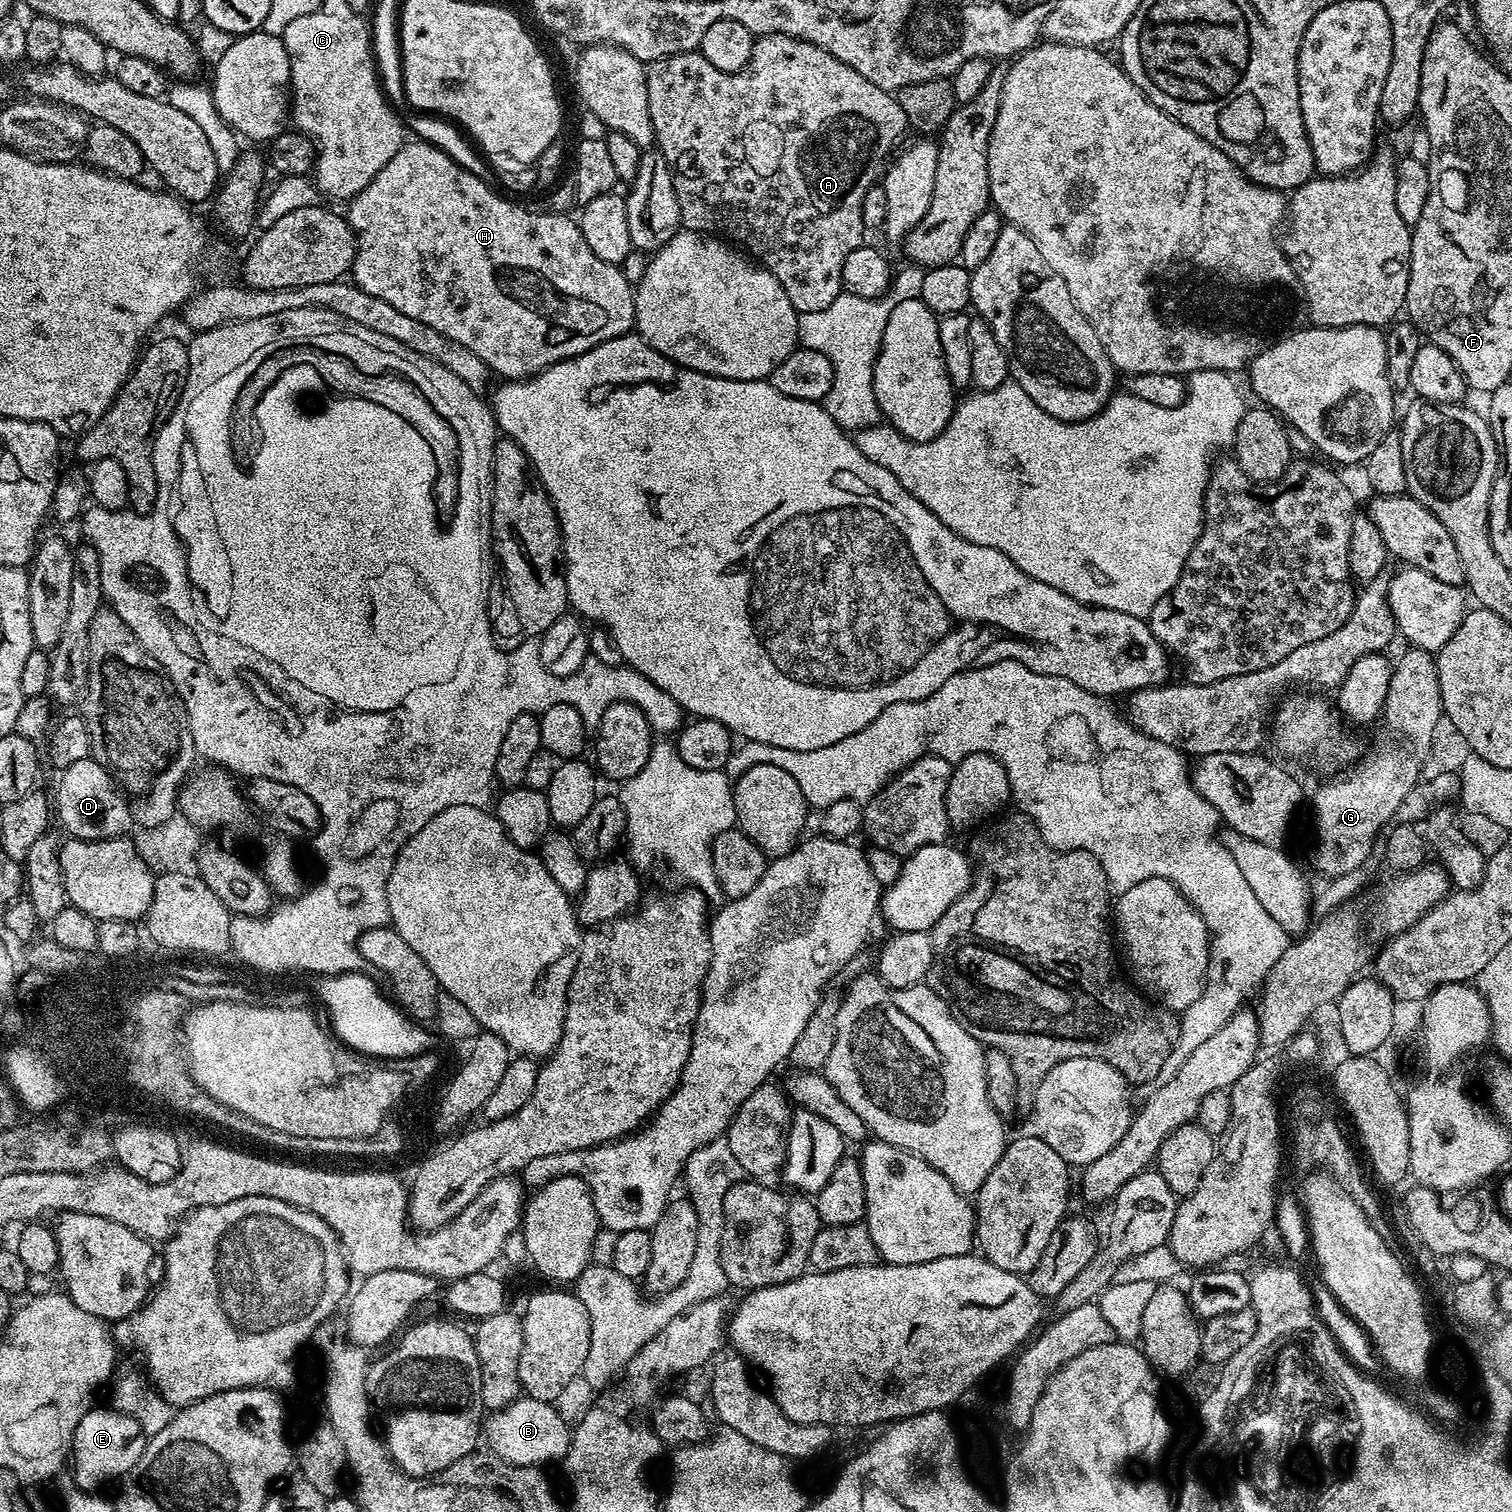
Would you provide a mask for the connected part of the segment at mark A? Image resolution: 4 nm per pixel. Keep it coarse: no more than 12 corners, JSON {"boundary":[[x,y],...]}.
{"boundary":[[786,34],[646,71],[681,225],[842,294],[897,97]]}

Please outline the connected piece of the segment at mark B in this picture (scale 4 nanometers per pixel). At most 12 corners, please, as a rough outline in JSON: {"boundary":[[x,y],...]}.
{"boundary":[[524,1394],[486,1420],[491,1455],[523,1468],[563,1461],[572,1428]]}

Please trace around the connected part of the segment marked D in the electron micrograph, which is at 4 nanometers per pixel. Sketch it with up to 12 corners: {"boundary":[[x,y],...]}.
{"boundary":[[91,758],[59,773],[54,812],[69,837],[134,828],[112,773]]}

